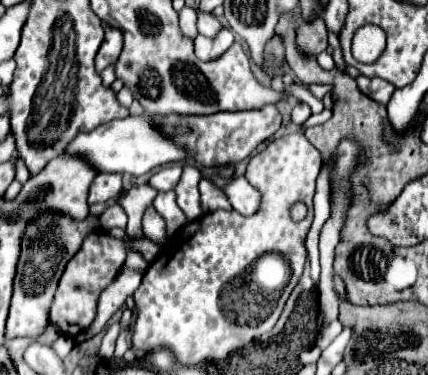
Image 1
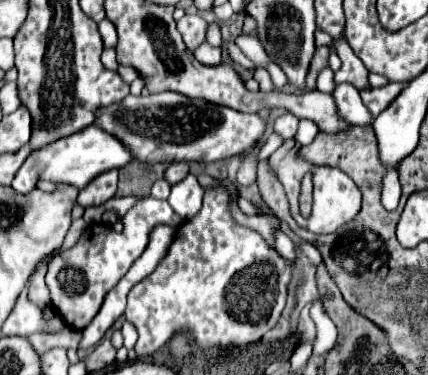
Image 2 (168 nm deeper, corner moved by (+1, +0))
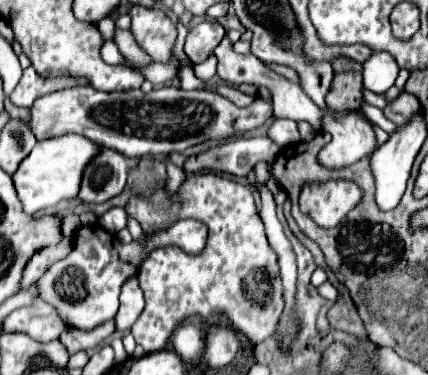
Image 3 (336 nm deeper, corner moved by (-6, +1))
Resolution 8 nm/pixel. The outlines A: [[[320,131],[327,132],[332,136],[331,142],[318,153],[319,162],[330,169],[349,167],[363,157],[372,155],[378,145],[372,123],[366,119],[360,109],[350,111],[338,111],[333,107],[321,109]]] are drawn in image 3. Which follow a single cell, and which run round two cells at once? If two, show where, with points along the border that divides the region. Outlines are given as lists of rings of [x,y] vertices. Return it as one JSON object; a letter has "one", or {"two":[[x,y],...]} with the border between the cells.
{"A":"one"}

